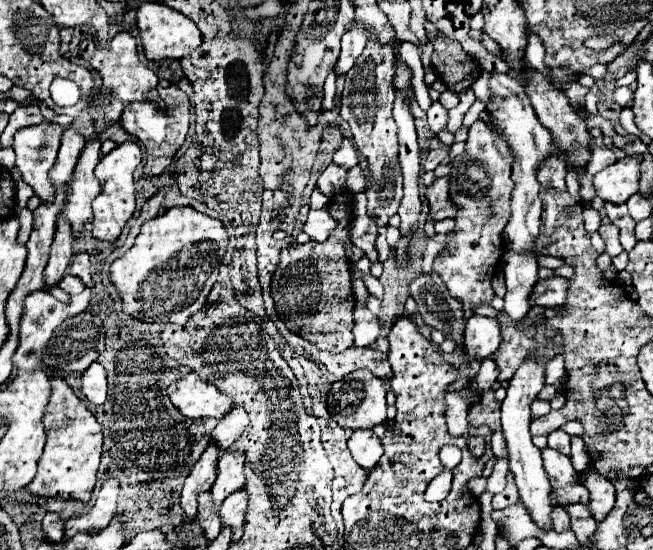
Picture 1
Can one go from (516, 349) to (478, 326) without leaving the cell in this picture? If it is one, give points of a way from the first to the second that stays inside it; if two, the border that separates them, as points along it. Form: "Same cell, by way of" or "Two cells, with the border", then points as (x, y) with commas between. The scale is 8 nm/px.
Two cells, with the border (491, 357), (493, 354), (496, 354), (499, 351), (500, 345), (503, 343), (501, 325), (497, 318)

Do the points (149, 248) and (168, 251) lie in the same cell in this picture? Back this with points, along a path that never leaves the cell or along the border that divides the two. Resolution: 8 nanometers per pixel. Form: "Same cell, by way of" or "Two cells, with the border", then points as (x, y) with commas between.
Same cell, by way of (155, 251)

